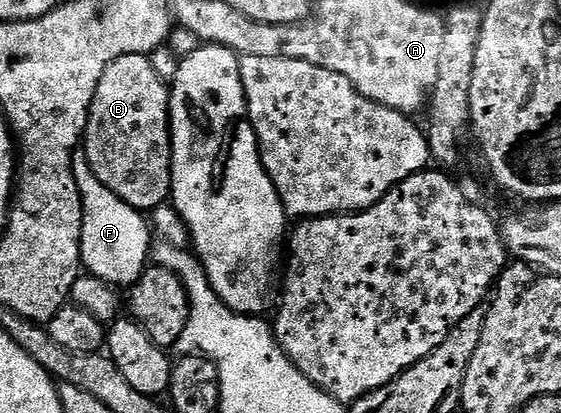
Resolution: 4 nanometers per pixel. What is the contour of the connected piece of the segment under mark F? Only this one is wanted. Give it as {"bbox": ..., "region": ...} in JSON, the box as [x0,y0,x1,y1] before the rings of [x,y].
{"bbox":[71,151,153,286],"region":[[[76,151],[75,155],[71,157],[71,161],[73,162],[75,181],[81,190],[81,198],[83,199],[82,267],[90,275],[101,278],[106,284],[112,286],[136,284],[144,270],[149,267],[149,257],[153,252],[153,232],[149,227],[148,217],[140,209],[129,206],[129,202],[117,198],[117,194],[113,194],[113,190],[109,190],[109,186],[101,186],[101,182],[97,182],[97,178],[87,161],[86,152]]]}

